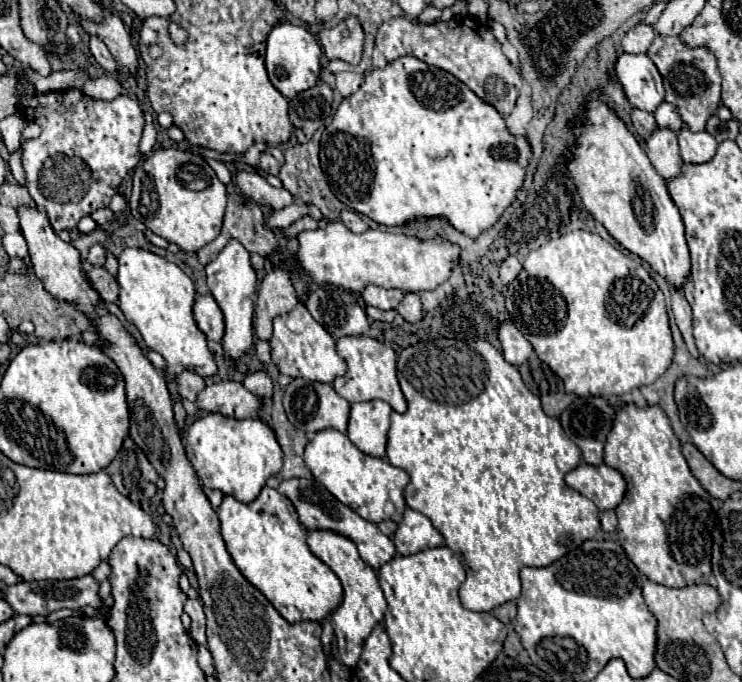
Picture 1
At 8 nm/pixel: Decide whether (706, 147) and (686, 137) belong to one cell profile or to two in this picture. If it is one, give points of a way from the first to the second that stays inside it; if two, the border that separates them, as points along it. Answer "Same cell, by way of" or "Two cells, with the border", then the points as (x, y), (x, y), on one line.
Same cell, by way of (706, 149)

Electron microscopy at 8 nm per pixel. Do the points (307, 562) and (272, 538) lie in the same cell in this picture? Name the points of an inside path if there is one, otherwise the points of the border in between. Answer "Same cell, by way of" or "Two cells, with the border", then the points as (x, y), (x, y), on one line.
Same cell, by way of (292, 543)

